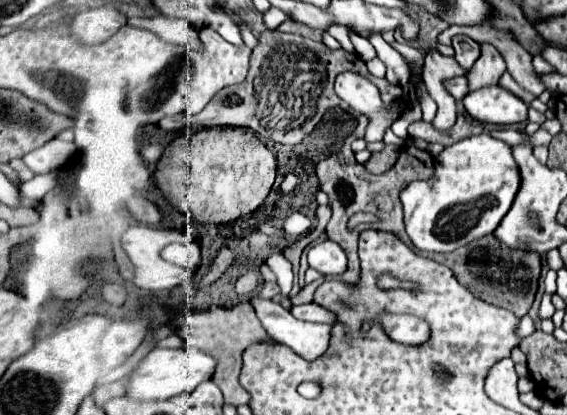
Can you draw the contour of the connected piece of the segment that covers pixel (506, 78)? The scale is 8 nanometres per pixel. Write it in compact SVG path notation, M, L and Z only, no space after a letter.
M503 73L503 77L499 79L499 85L501 85L503 89L507 89L509 93L513 93L515 97L523 97L523 101L525 101L525 103L531 103L531 101L535 99L533 95L529 95L527 91L523 91L523 89L513 81L513 77L511 77L509 73Z

